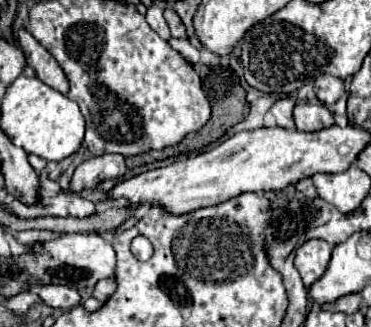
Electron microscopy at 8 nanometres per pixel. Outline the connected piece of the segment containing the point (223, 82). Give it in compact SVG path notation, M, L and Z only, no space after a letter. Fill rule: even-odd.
M196 64L196 70L198 70L198 74L202 78L202 90L204 90L204 94L206 94L206 98L210 100L210 106L212 106L210 122L206 122L206 126L202 130L186 136L180 144L176 144L172 148L152 150L152 152L146 152L146 154L138 154L138 156L126 158L128 168L136 168L136 166L142 166L142 164L152 164L152 162L166 160L166 158L172 158L172 156L178 156L178 154L198 152L200 148L208 146L210 142L216 142L226 130L230 130L234 124L242 122L248 116L250 108L248 108L248 100L246 100L246 90L240 86L240 80L234 74L234 70L222 70L222 66L218 66L218 70L214 70L214 66L202 66L202 64Z

